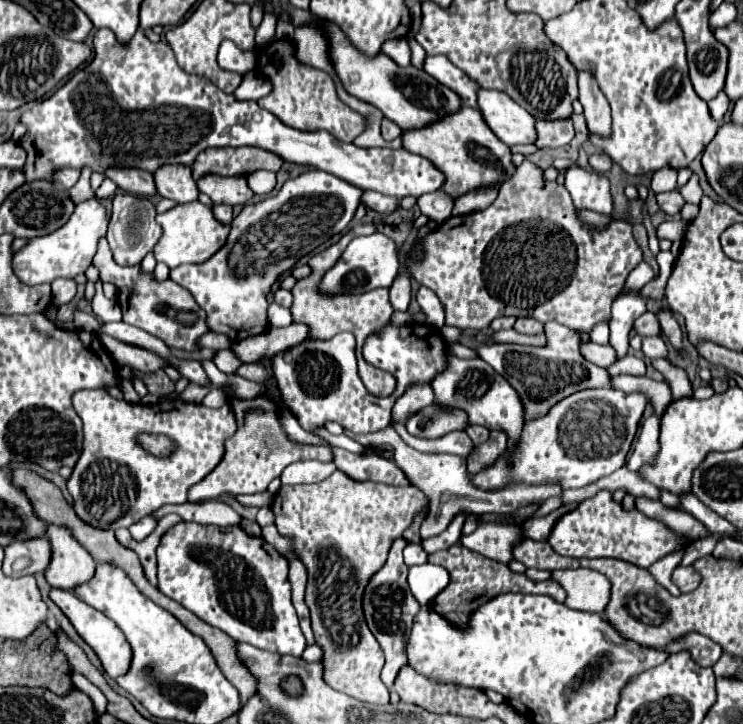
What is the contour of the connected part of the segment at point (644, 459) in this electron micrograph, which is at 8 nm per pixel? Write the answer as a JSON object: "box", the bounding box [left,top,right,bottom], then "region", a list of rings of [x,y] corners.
{"box":[626,415,660,471],"region":[[[652,415],[650,419],[646,419],[642,423],[642,431],[640,437],[636,441],[634,453],[630,455],[626,467],[636,471],[640,469],[644,463],[652,463],[654,455],[658,451],[658,425],[660,425],[660,415]]]}

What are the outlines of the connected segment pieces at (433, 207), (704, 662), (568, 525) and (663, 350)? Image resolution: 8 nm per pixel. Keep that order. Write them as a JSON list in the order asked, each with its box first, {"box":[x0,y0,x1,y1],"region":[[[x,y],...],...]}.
[{"box":[418,191,454,223],"region":[[[434,191],[434,193],[426,193],[426,195],[418,197],[418,207],[420,207],[422,215],[426,215],[428,219],[434,219],[436,223],[442,223],[452,215],[454,201],[448,195],[444,195],[440,191]]]},{"box":[660,635,722,667],"region":[[[686,635],[686,639],[674,641],[660,649],[674,653],[674,651],[680,651],[682,647],[686,647],[686,651],[690,651],[694,655],[694,661],[702,667],[712,667],[722,655],[722,649],[718,647],[718,643],[714,643],[712,639],[706,639],[706,636],[703,635]]]},{"box":[548,491,682,567],"region":[[[600,491],[594,499],[580,503],[576,509],[564,513],[554,523],[548,543],[552,549],[566,557],[616,557],[638,567],[650,567],[656,559],[682,547],[682,539],[674,535],[664,523],[648,519],[640,511],[624,511],[622,505],[612,501],[610,491]]]},{"box":[642,337,668,359],"region":[[[644,337],[642,351],[650,359],[666,359],[668,357],[668,347],[662,337]]]}]

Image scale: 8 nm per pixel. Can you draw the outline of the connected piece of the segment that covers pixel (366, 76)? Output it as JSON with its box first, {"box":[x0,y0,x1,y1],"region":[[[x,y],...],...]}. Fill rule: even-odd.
{"box":[324,23,462,131],"region":[[[324,23],[326,35],[330,39],[332,49],[332,61],[336,67],[336,73],[340,81],[344,83],[346,91],[356,95],[358,99],[378,107],[384,117],[394,121],[402,131],[410,129],[422,129],[428,127],[452,113],[456,113],[462,107],[462,99],[450,89],[438,83],[434,77],[426,75],[426,71],[418,71],[416,67],[402,69],[398,67],[388,55],[378,55],[374,59],[358,53],[354,47],[350,47],[350,41],[334,23]]]}

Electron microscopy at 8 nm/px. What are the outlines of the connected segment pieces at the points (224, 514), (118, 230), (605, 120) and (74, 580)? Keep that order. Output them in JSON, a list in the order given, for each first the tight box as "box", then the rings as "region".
[{"box":[152,499,242,525],"region":[[[206,499],[200,503],[182,503],[182,505],[162,505],[152,513],[152,517],[162,517],[166,513],[178,513],[186,521],[214,523],[214,525],[240,525],[242,517],[220,499]]]},{"box":[106,193,162,267],"region":[[[116,193],[114,195],[114,207],[112,207],[112,217],[108,225],[106,239],[110,243],[110,249],[114,253],[114,261],[124,267],[140,265],[140,261],[146,257],[146,253],[152,251],[152,247],[158,243],[162,229],[158,229],[156,223],[156,211],[150,199],[146,197],[134,197],[128,193]]]},{"box":[578,71,610,135],"region":[[[578,71],[578,101],[584,107],[588,129],[600,135],[610,133],[610,105],[602,95],[596,77],[588,71]]]},{"box":[46,525,96,591],"region":[[[50,525],[48,539],[52,543],[52,561],[46,569],[46,581],[52,587],[74,591],[76,587],[94,579],[96,563],[90,553],[78,541],[74,541],[70,531]]]}]

